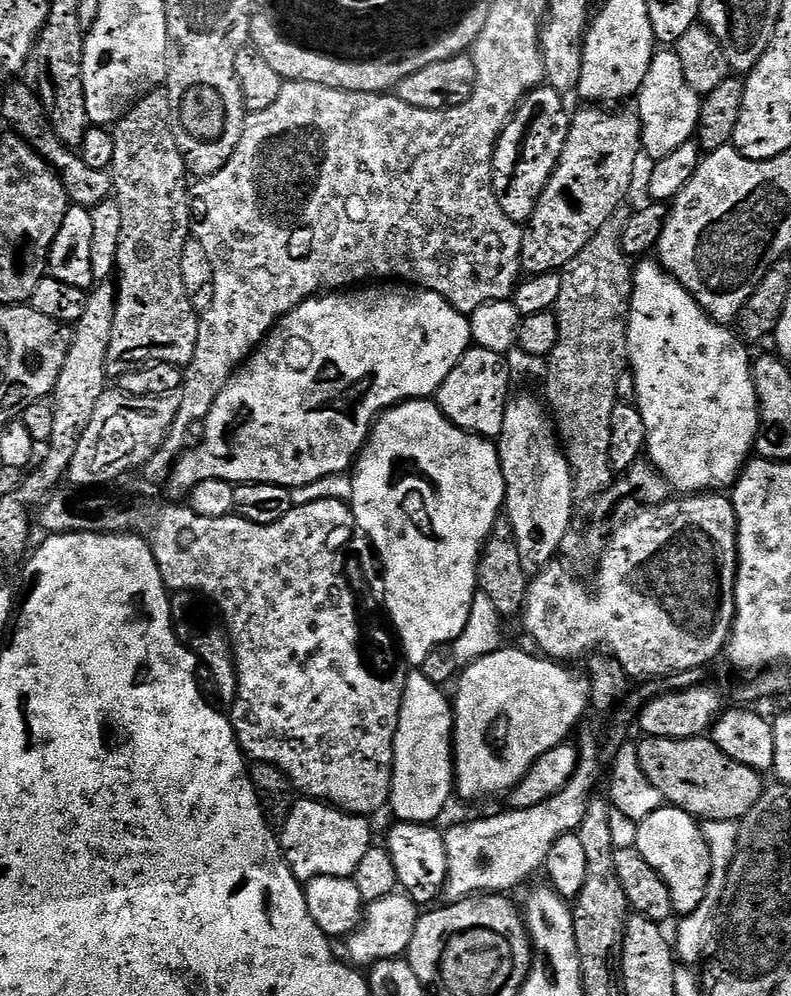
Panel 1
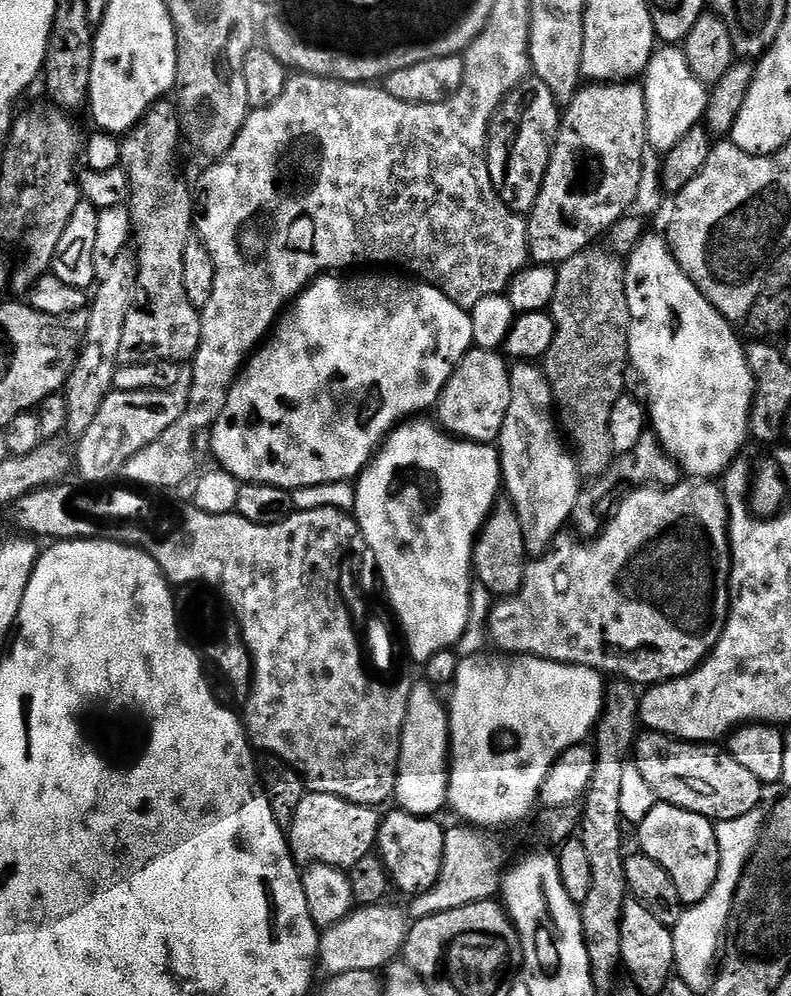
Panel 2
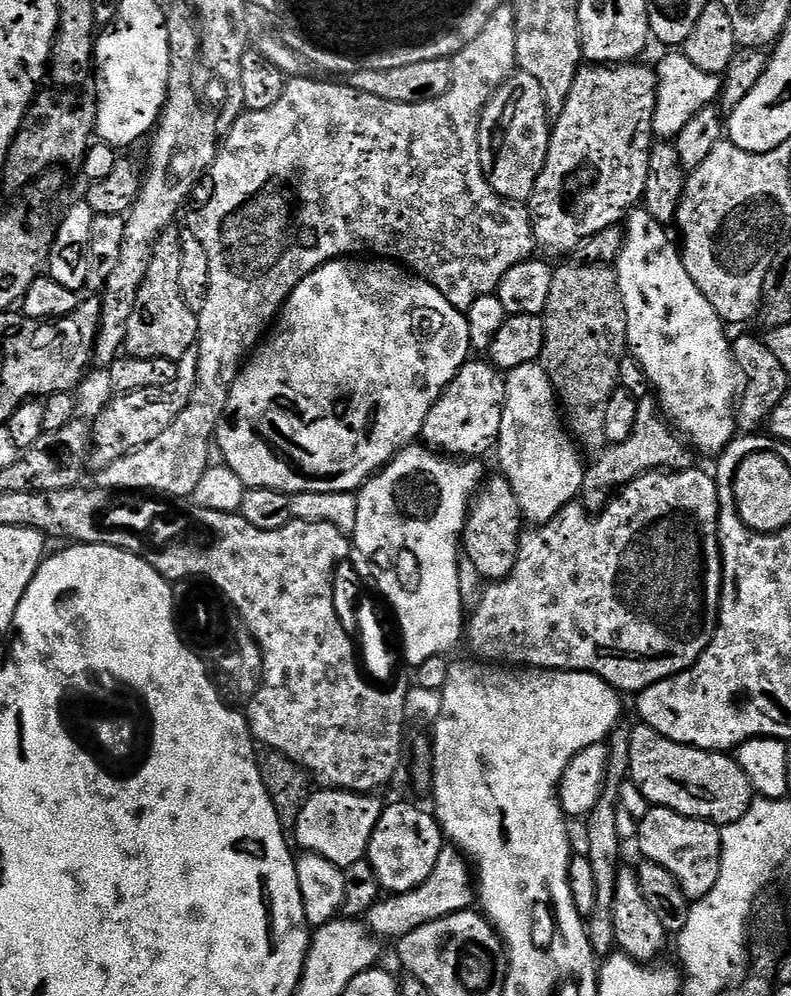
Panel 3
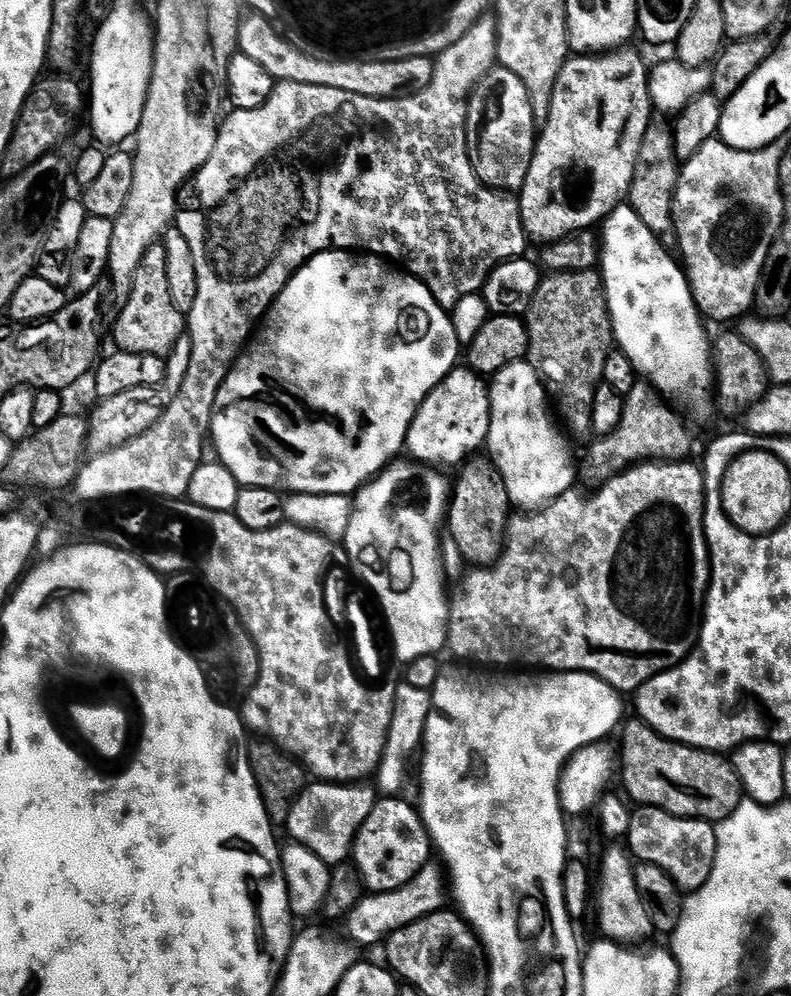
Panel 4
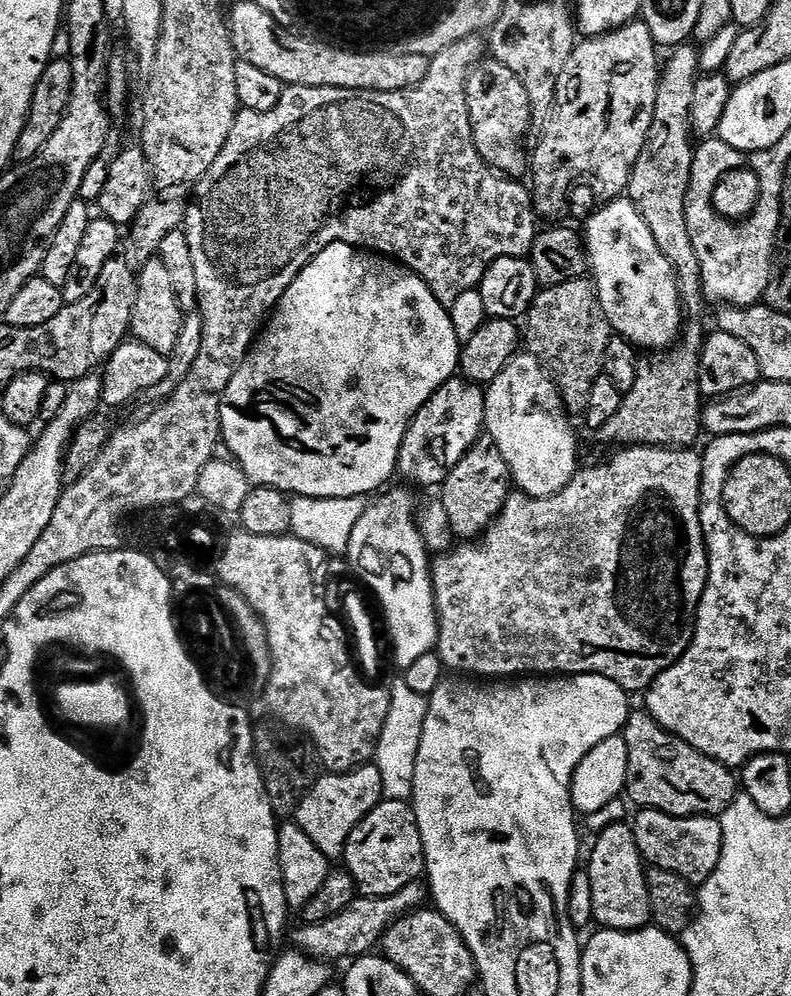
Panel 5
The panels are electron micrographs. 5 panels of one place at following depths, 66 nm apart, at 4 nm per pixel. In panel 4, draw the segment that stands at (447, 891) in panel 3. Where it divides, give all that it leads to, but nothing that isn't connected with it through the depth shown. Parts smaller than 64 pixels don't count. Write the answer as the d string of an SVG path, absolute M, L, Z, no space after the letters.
M430 862L414 879L406 882L406 886L389 892L374 892L365 895L352 907L351 912L347 913L345 920L348 921L344 924L345 934L343 935L353 945L361 944L364 948L372 948L375 944L383 945L388 937L393 936L398 930L441 911L445 907L446 876L439 867L437 868L435 868L435 863Z

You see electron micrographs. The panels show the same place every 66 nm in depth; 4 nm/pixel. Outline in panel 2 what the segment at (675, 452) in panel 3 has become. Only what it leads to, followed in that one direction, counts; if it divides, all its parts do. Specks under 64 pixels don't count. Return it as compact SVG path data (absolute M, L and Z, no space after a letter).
M651 430L645 431L644 437L638 442L638 446L634 446L634 450L619 453L619 455L613 459L612 465L610 465L601 476L589 479L587 483L581 487L580 493L578 494L578 502L572 511L571 523L573 525L581 524L581 526L584 527L585 537L595 538L600 535L604 525L608 523L614 509L617 507L618 495L616 496L616 492L620 491L623 486L626 486L625 488L647 486L673 488L676 484L680 483L681 479L682 473L675 458L660 445L660 440L655 432Z

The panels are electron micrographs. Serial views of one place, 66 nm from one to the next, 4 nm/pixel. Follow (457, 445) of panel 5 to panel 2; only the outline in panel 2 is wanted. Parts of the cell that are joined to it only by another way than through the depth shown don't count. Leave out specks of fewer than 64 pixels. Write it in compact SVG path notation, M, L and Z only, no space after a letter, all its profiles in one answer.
M475 346L469 348L435 405L435 419L439 427L449 436L472 440L476 444L492 444L500 439L502 422L506 422L506 410L510 410L509 361L499 351Z

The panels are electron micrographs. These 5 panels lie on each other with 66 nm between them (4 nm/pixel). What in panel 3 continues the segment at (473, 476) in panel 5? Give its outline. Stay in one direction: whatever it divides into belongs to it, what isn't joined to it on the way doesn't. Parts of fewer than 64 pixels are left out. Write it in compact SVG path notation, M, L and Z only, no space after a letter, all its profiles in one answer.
M503 474L495 475L489 475L476 489L476 495L468 505L468 521L464 524L462 537L462 552L470 556L480 577L488 582L508 579L518 558L522 535L522 513L518 498L507 478Z

